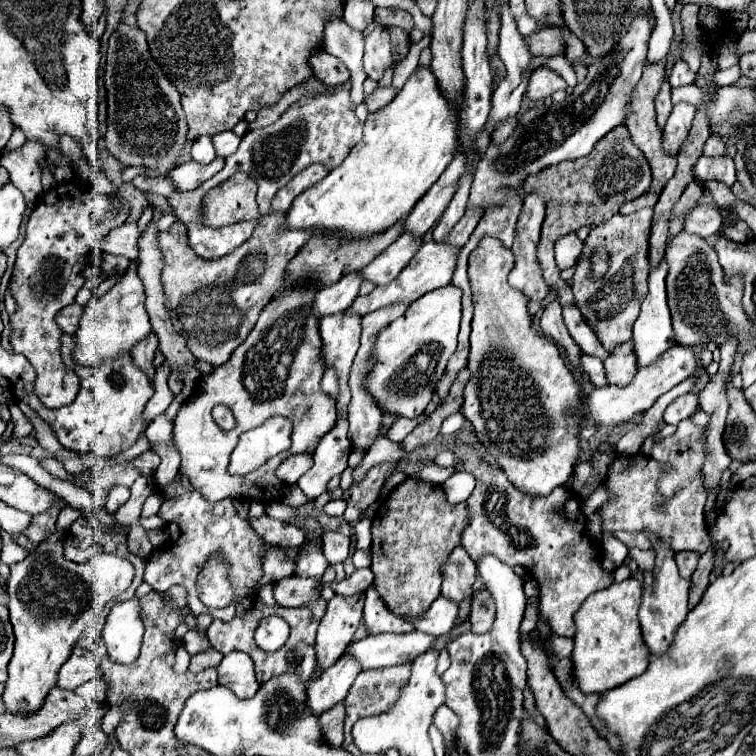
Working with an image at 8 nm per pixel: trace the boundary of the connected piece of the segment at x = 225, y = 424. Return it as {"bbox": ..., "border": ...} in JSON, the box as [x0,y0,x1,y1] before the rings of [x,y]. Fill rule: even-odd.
{"bbox":[213,404,237,430],"border":[[[219,404],[219,406],[213,408],[213,418],[215,418],[215,422],[217,422],[217,426],[221,430],[233,430],[235,424],[237,424],[233,412],[227,406],[223,406],[223,404]]]}

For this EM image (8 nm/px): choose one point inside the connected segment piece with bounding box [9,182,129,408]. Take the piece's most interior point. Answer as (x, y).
(70, 221)

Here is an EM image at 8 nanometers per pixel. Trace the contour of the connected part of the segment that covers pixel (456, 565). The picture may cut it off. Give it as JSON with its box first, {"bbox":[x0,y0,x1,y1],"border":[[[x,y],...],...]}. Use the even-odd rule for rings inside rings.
{"bbox":[441,546,477,602],"border":[[[457,546],[441,564],[441,574],[443,574],[441,594],[453,602],[461,602],[467,594],[471,594],[477,570],[465,548]]]}

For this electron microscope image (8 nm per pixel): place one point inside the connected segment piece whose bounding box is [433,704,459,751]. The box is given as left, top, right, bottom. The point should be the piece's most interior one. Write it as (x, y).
(446, 720)

